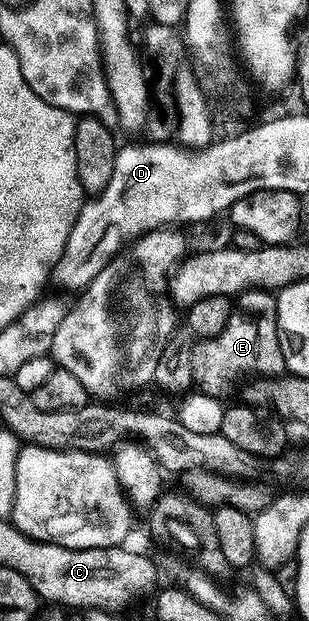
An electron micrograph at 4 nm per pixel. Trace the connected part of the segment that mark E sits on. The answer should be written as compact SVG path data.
M262 288L239 293L237 310L232 311L225 330L214 338L199 338L191 345L193 350L193 378L198 391L223 398L231 383L242 372L252 372L255 378L275 378L285 369L281 354L279 321L275 314L275 296Z

